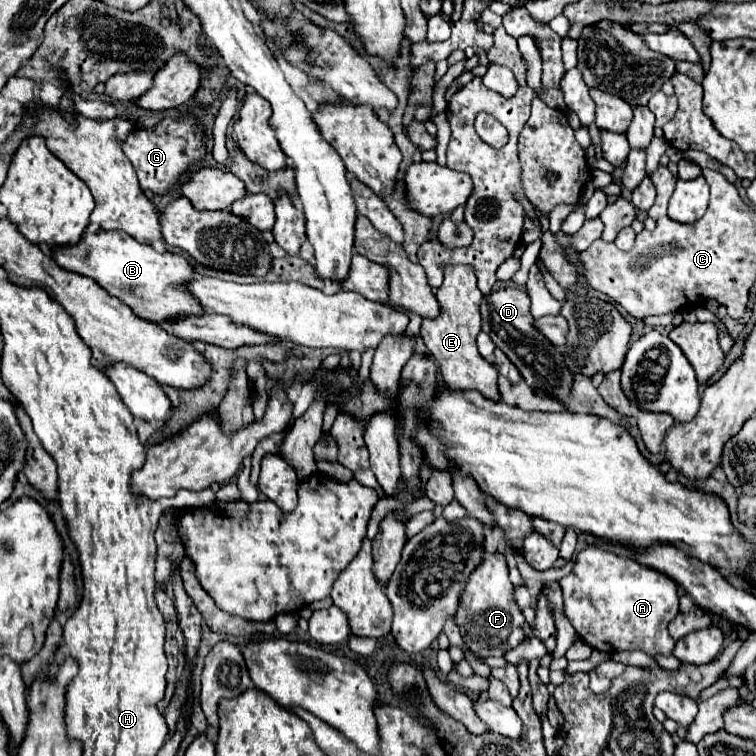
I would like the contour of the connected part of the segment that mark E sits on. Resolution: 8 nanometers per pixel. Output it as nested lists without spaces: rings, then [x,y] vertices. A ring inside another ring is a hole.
[[[443,266],[445,280],[437,290],[437,302],[441,306],[441,314],[437,318],[423,318],[421,338],[427,350],[439,364],[439,370],[445,378],[445,384],[451,390],[479,390],[483,396],[491,400],[499,400],[497,390],[497,368],[483,360],[477,350],[477,334],[481,332],[481,290],[477,290],[477,276],[473,266]]]

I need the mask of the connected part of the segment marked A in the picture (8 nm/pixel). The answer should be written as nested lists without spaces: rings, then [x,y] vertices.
[[[587,546],[575,560],[569,576],[559,580],[563,590],[565,616],[577,634],[595,650],[643,650],[649,656],[669,656],[675,640],[667,632],[667,624],[679,612],[677,584],[659,570],[641,566],[631,558]]]

